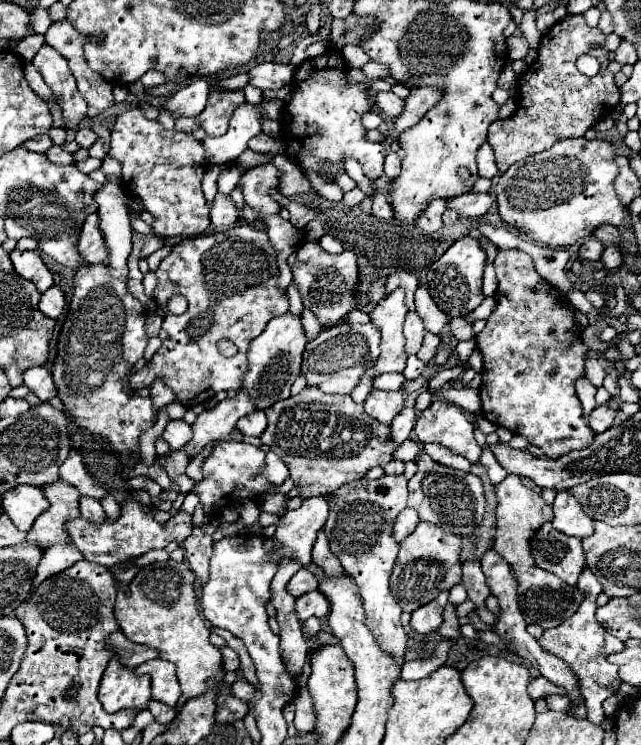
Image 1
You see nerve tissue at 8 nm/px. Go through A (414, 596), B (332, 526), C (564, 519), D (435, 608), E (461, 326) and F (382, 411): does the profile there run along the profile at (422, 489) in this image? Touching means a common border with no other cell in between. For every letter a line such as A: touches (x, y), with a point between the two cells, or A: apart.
A: touches (442, 527)
B: touches (408, 493)
C: apart
D: apart
E: apart
F: apart

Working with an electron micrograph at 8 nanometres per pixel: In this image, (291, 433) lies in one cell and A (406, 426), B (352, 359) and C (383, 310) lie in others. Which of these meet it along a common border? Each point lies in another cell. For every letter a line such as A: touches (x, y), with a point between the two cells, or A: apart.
A: touches (391, 436)
B: touches (327, 392)
C: touches (355, 401)

